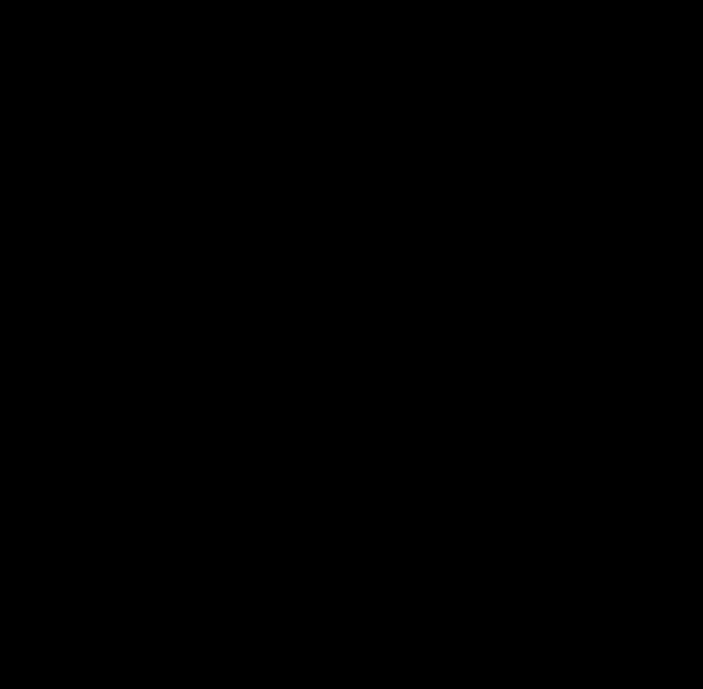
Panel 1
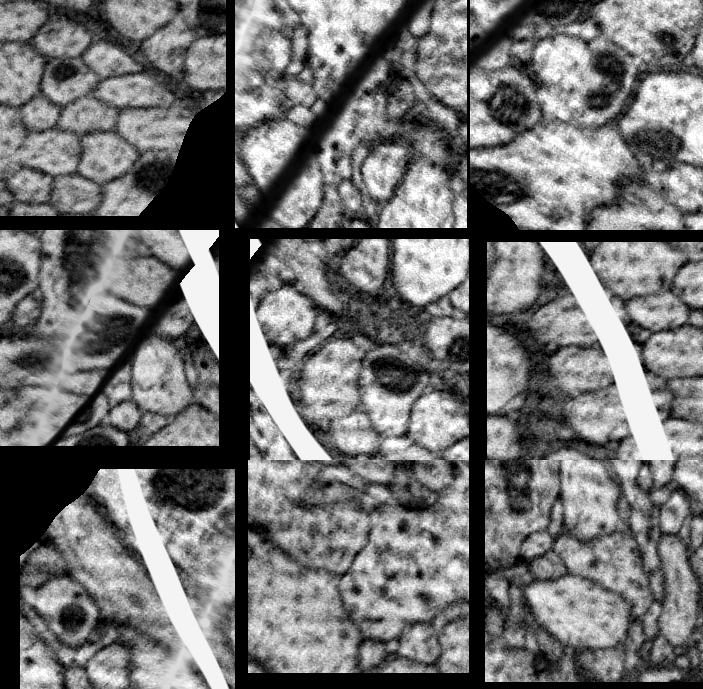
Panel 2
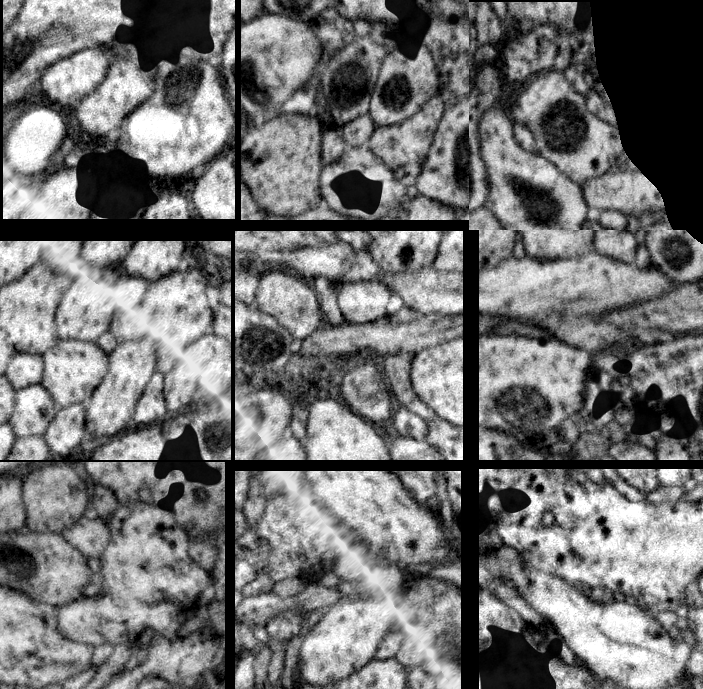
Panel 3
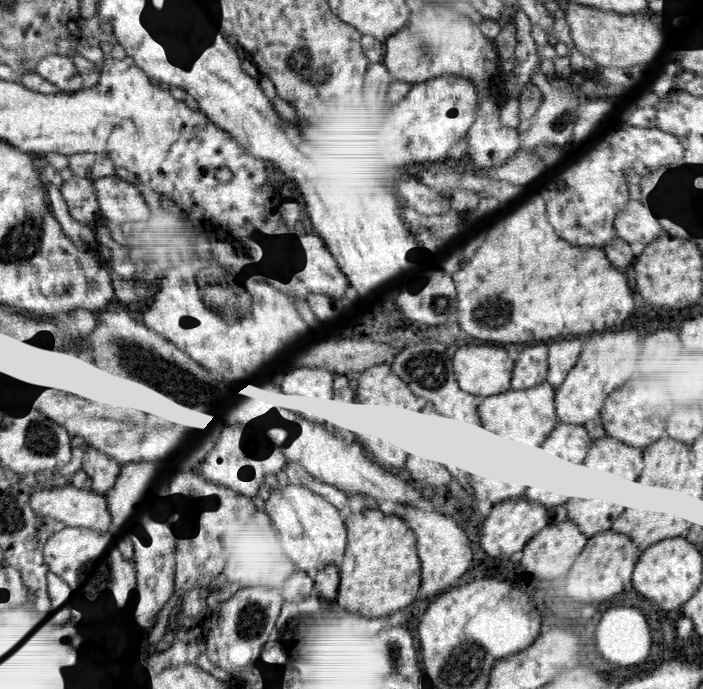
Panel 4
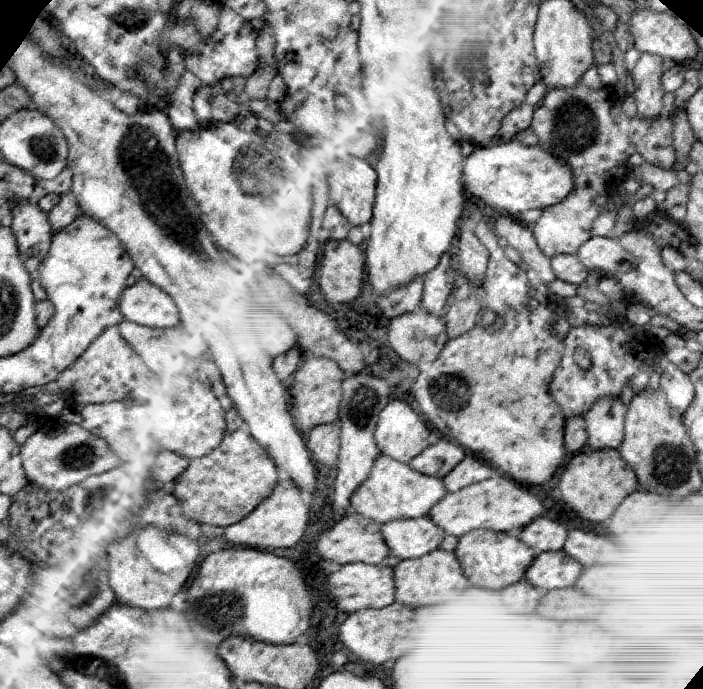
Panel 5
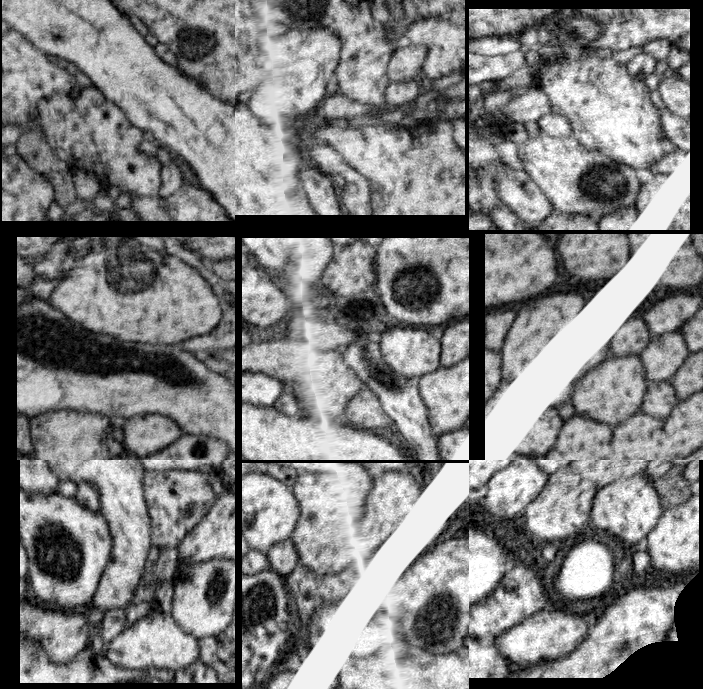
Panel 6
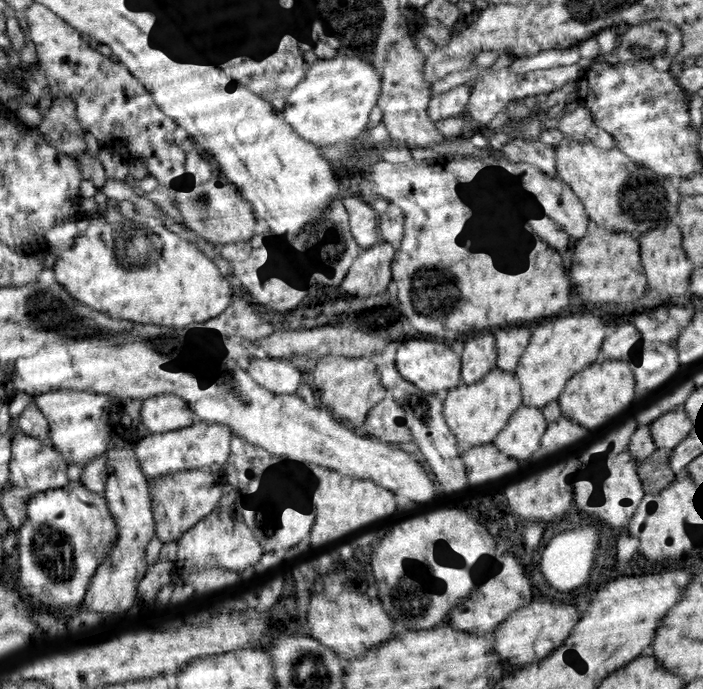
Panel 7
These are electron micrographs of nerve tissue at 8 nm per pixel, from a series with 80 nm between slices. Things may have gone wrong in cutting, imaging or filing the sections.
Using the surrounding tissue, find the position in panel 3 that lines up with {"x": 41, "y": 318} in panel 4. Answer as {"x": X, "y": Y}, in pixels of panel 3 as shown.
{"x": 695, "y": 328}

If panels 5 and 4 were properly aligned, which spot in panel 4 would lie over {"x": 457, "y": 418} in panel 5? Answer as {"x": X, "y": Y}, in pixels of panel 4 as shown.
{"x": 512, "y": 322}

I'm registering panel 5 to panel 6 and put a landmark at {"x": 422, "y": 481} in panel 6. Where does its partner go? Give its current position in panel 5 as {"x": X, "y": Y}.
{"x": 311, "y": 532}

